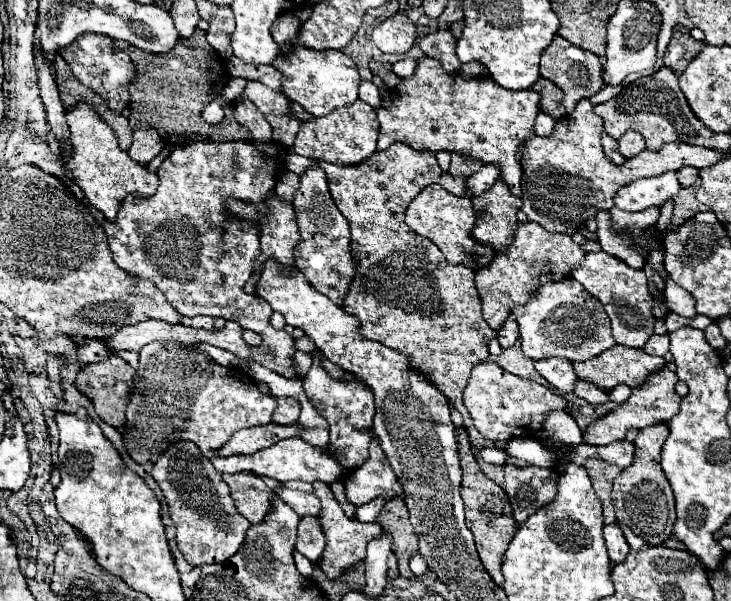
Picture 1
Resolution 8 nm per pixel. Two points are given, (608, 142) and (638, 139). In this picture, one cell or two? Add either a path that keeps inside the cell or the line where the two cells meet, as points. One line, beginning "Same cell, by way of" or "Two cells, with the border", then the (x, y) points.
Two cells, with the border (618, 139), (620, 154), (622, 154), (622, 156), (624, 156), (624, 158), (627, 159)

